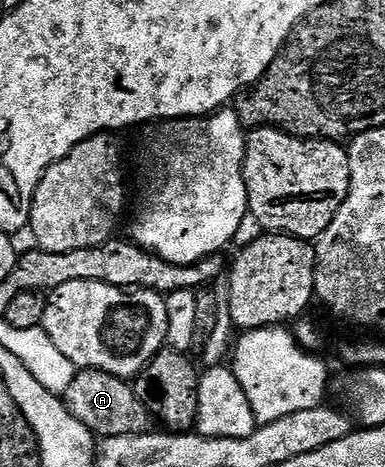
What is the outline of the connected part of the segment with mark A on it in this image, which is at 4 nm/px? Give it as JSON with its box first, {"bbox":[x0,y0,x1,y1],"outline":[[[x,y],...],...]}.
{"bbox":[64,368,152,438],"outline":[[[95,368],[75,371],[64,393],[64,403],[67,410],[98,438],[120,434],[140,434],[149,432],[152,428],[150,411],[142,405],[142,400],[134,392],[133,387],[119,376],[113,376]]]}

